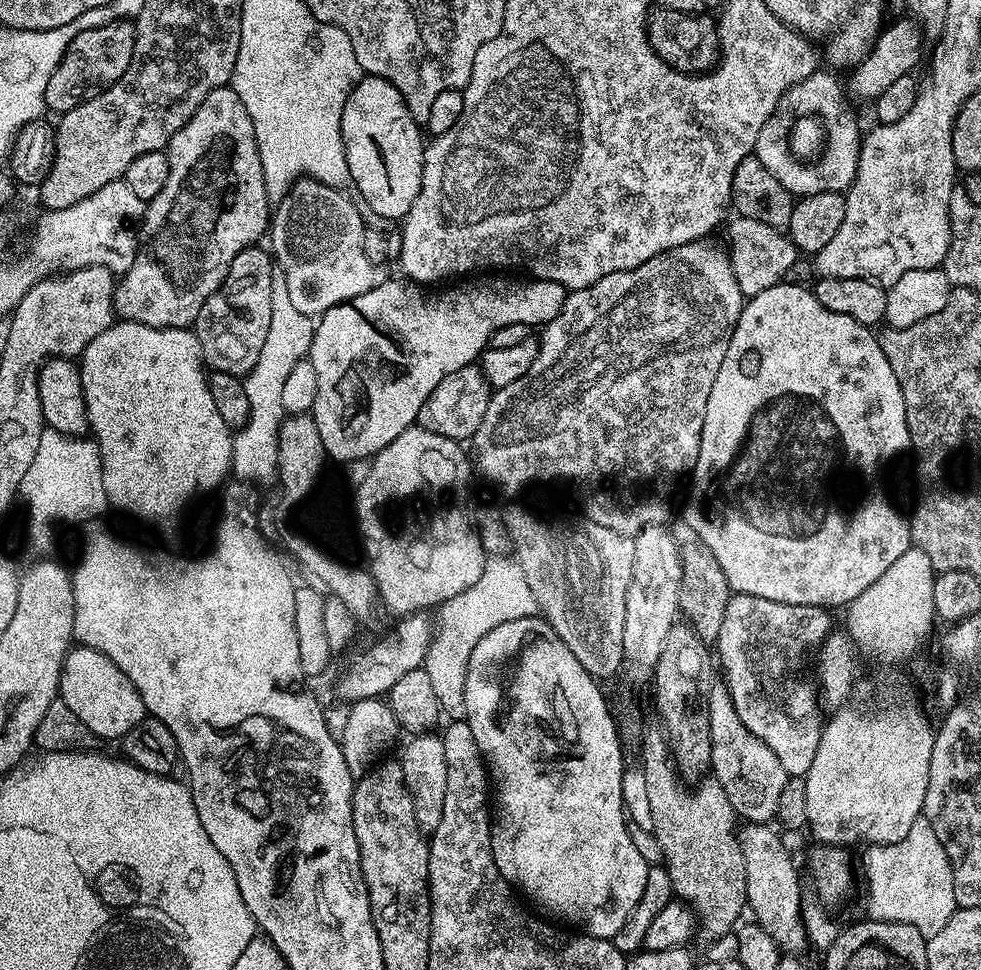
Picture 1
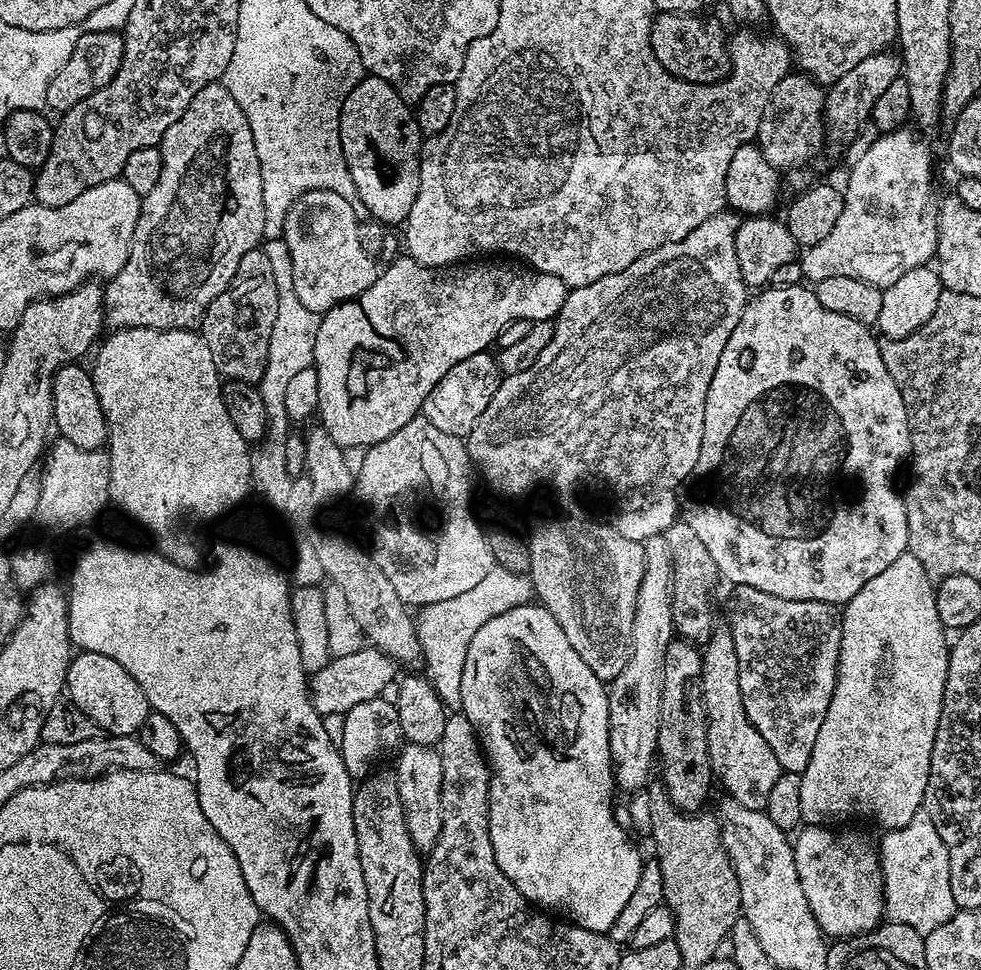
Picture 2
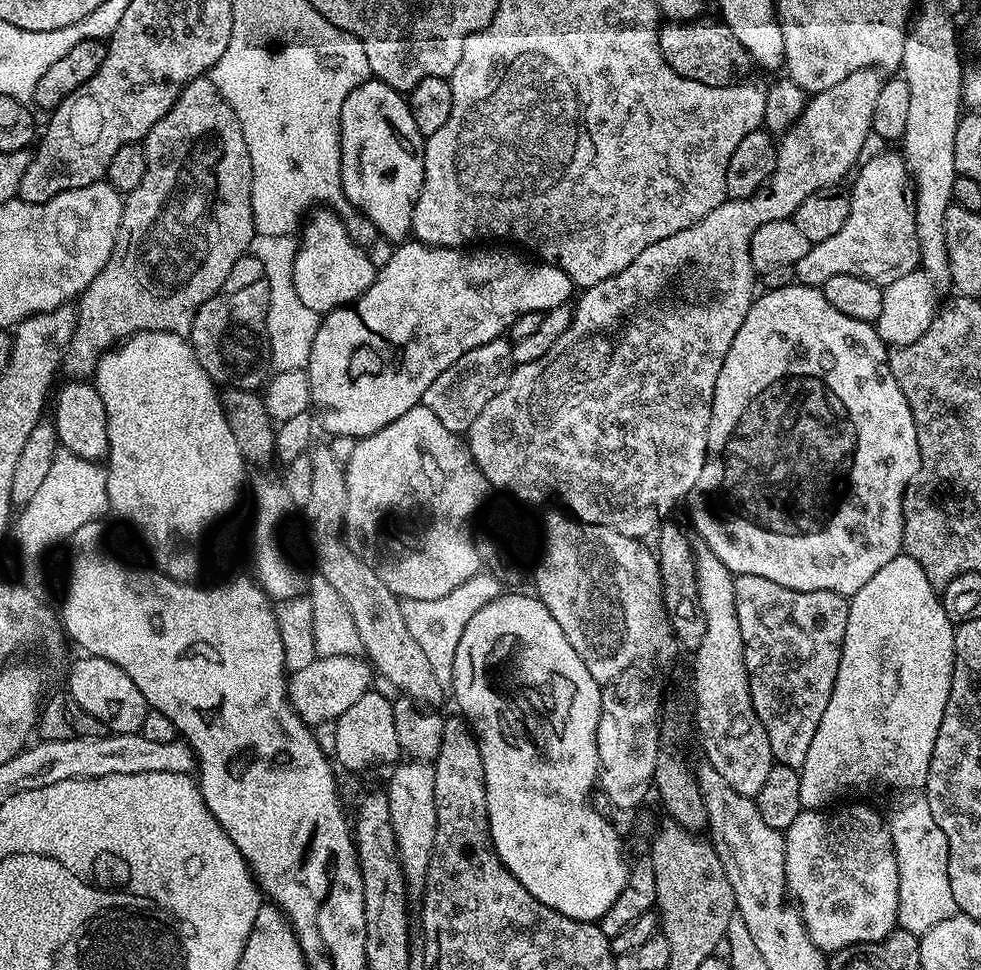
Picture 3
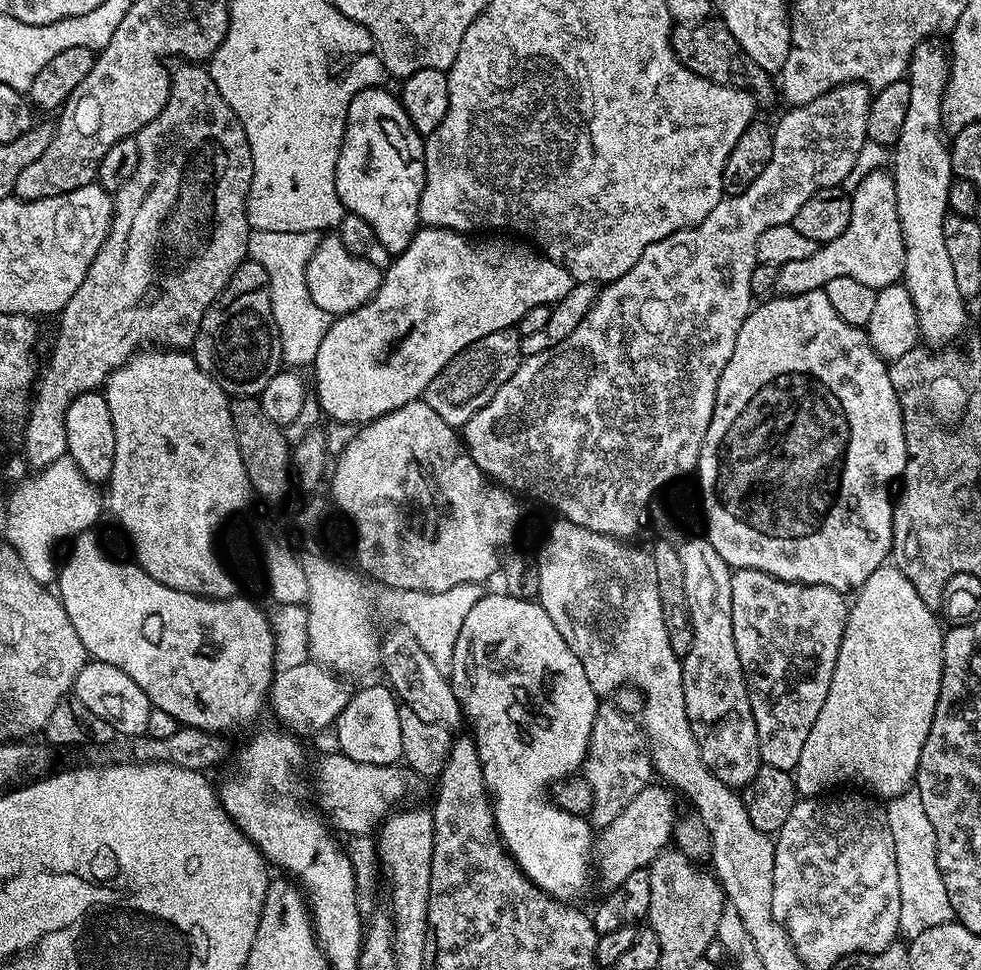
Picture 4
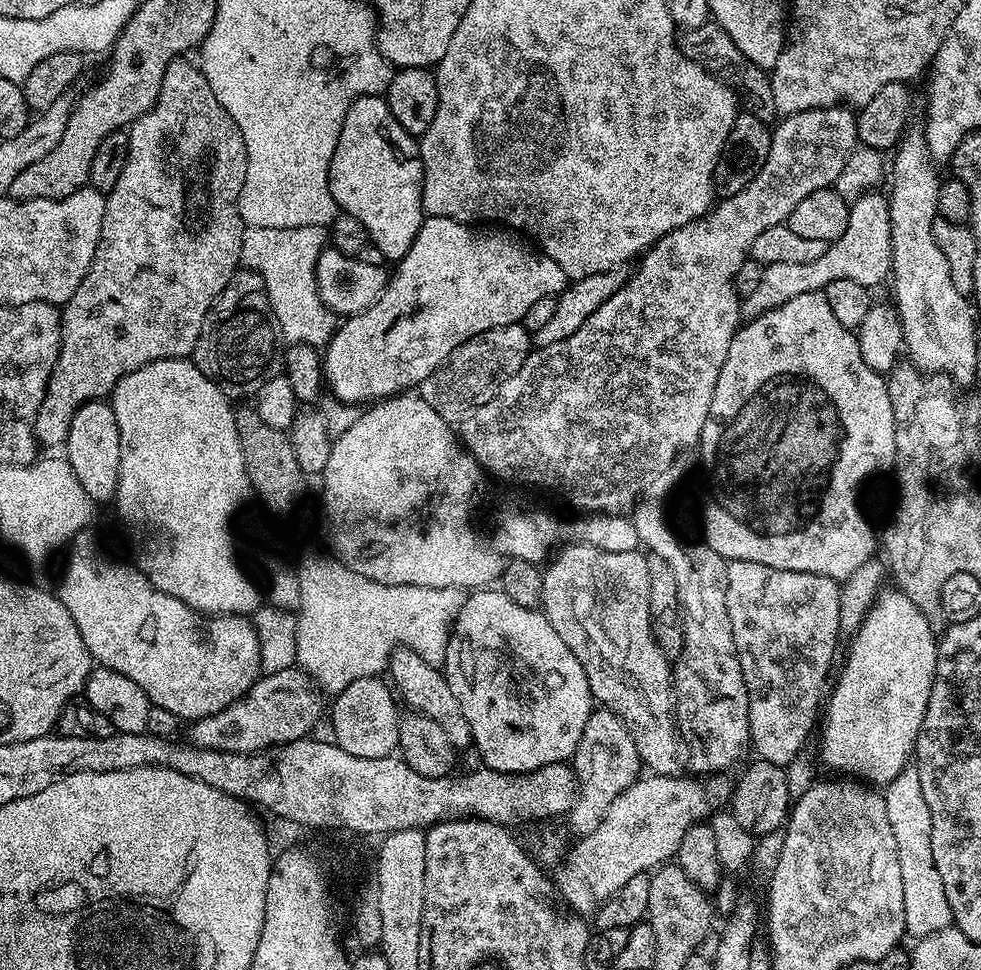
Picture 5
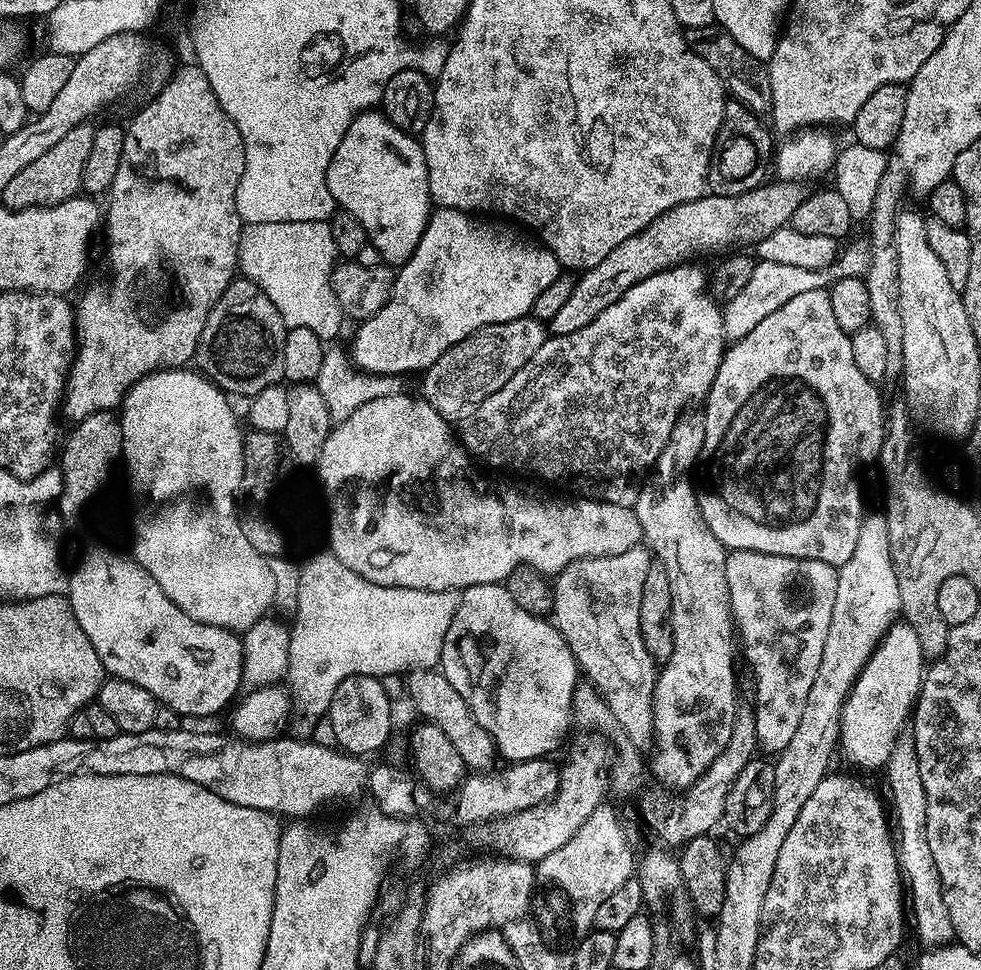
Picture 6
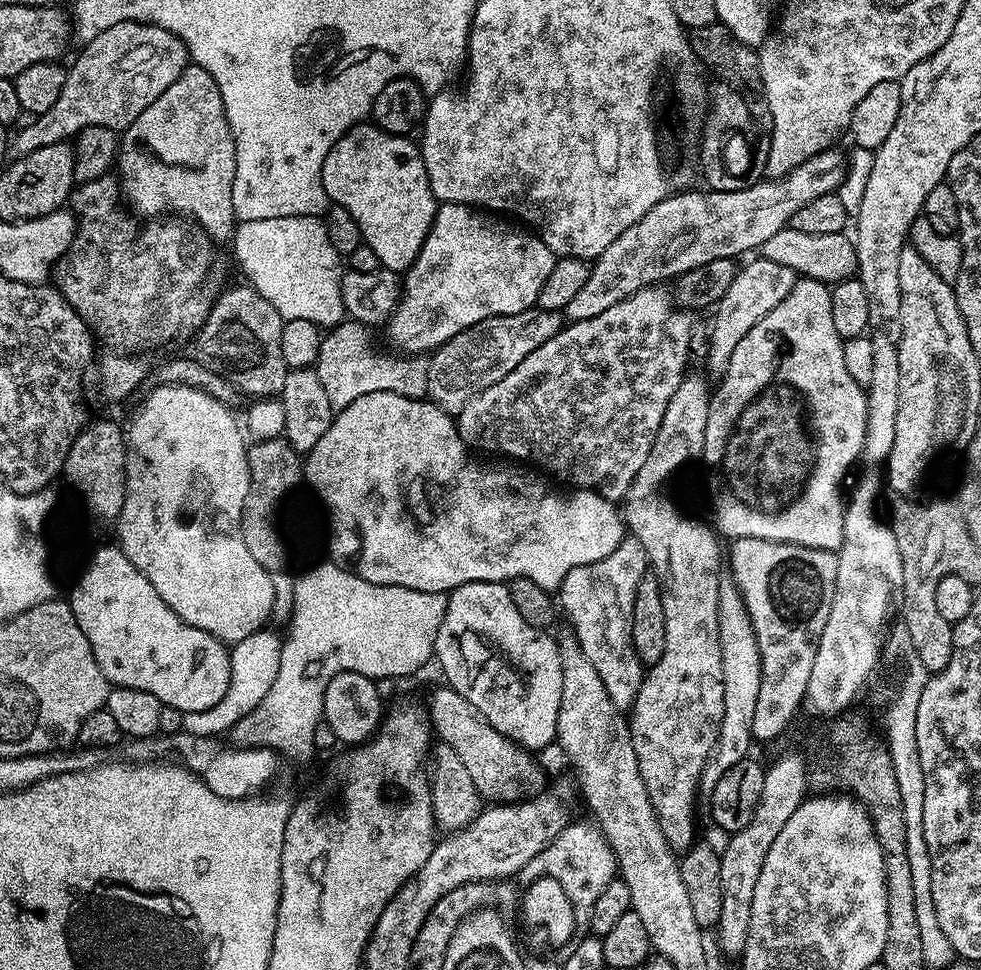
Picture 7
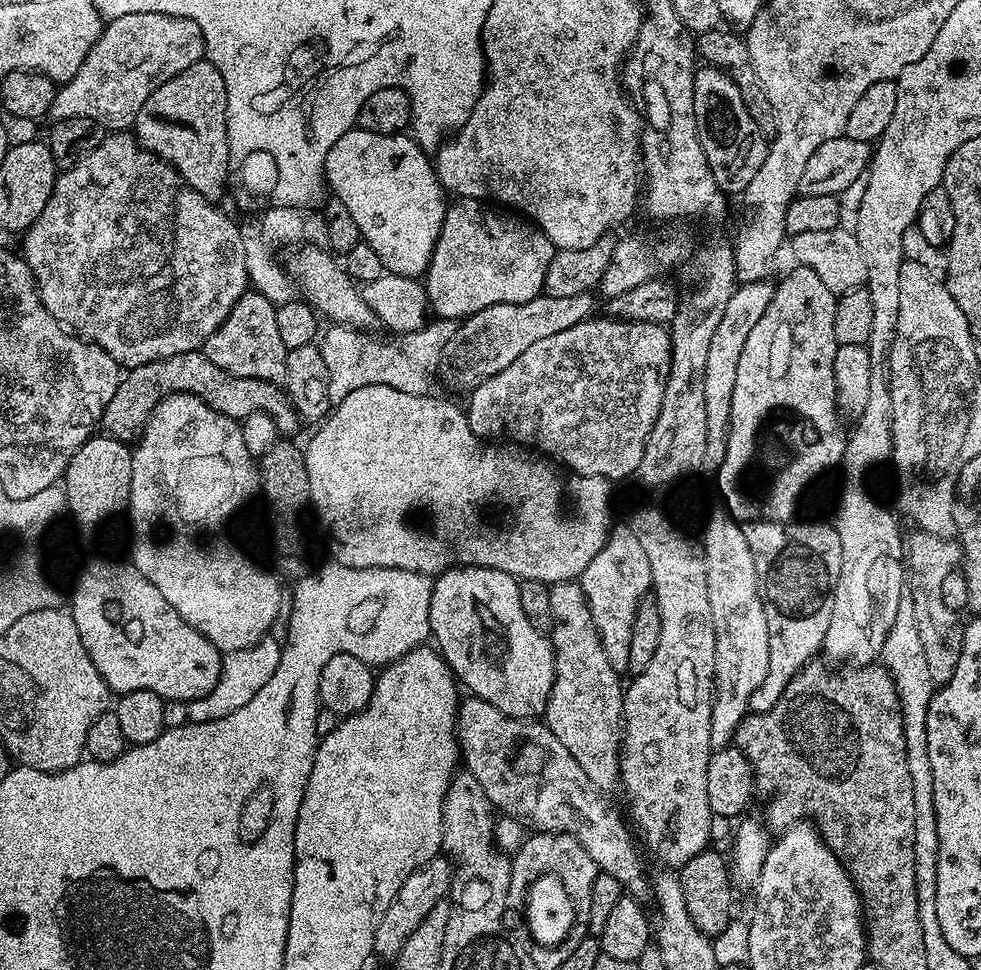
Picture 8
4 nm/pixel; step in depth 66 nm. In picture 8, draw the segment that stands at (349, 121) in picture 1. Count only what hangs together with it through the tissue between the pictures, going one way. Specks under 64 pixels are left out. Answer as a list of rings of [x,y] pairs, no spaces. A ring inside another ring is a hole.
[[[359,126],[350,129],[342,134],[342,138],[338,138],[338,142],[334,142],[330,154],[326,154],[324,179],[331,195],[346,202],[350,218],[354,218],[354,223],[358,225],[361,241],[368,243],[378,254],[387,271],[413,278],[423,277],[427,273],[428,263],[444,221],[446,193],[440,179],[436,177],[429,153],[411,135],[374,134]]]

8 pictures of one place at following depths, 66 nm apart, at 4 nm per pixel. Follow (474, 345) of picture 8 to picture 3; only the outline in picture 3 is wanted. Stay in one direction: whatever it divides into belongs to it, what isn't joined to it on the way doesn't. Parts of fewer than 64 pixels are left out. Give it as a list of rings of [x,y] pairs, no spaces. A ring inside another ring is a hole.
[[[507,339],[491,340],[482,346],[474,346],[474,350],[466,350],[458,362],[454,362],[426,389],[422,401],[423,407],[434,410],[438,422],[446,426],[446,430],[457,434],[467,433],[468,427],[478,418],[478,414],[499,392],[508,385],[508,377],[514,371],[512,347]]]

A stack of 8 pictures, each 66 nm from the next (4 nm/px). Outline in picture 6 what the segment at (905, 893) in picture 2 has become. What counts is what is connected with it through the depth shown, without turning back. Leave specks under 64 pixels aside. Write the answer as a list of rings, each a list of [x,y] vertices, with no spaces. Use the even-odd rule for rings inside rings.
[[[911,735],[897,739],[892,756],[888,759],[888,788],[892,791],[892,802],[896,806],[898,832],[898,861],[906,877],[906,894],[912,898],[912,916],[916,919],[916,932],[929,949],[938,949],[953,939],[952,923],[946,914],[938,870],[934,866],[934,854],[930,854],[930,842],[926,842],[926,790],[922,786],[922,770],[918,770],[916,743]]]

